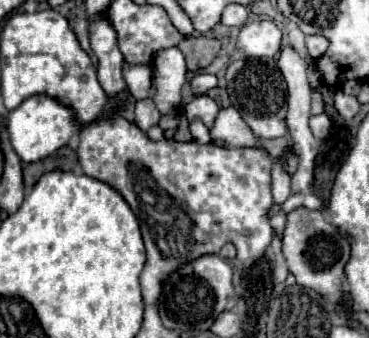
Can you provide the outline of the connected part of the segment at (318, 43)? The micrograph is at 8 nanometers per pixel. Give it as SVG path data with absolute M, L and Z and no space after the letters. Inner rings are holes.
M306 36L306 48L308 54L316 60L328 50L328 40L324 36Z

